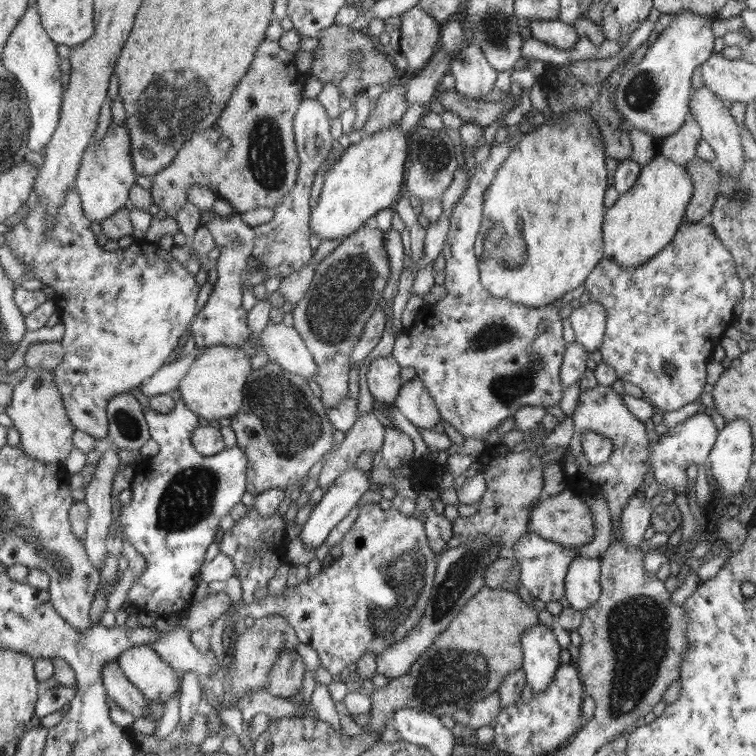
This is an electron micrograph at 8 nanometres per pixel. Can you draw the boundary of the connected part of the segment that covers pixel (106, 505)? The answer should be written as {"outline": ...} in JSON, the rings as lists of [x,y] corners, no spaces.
{"outline":[[[114,450],[104,451],[95,465],[94,476],[85,486],[84,502],[89,508],[87,531],[82,539],[90,562],[100,571],[110,547],[106,545],[108,527],[112,524],[112,507],[110,495],[116,470],[121,467],[121,461]]]}

